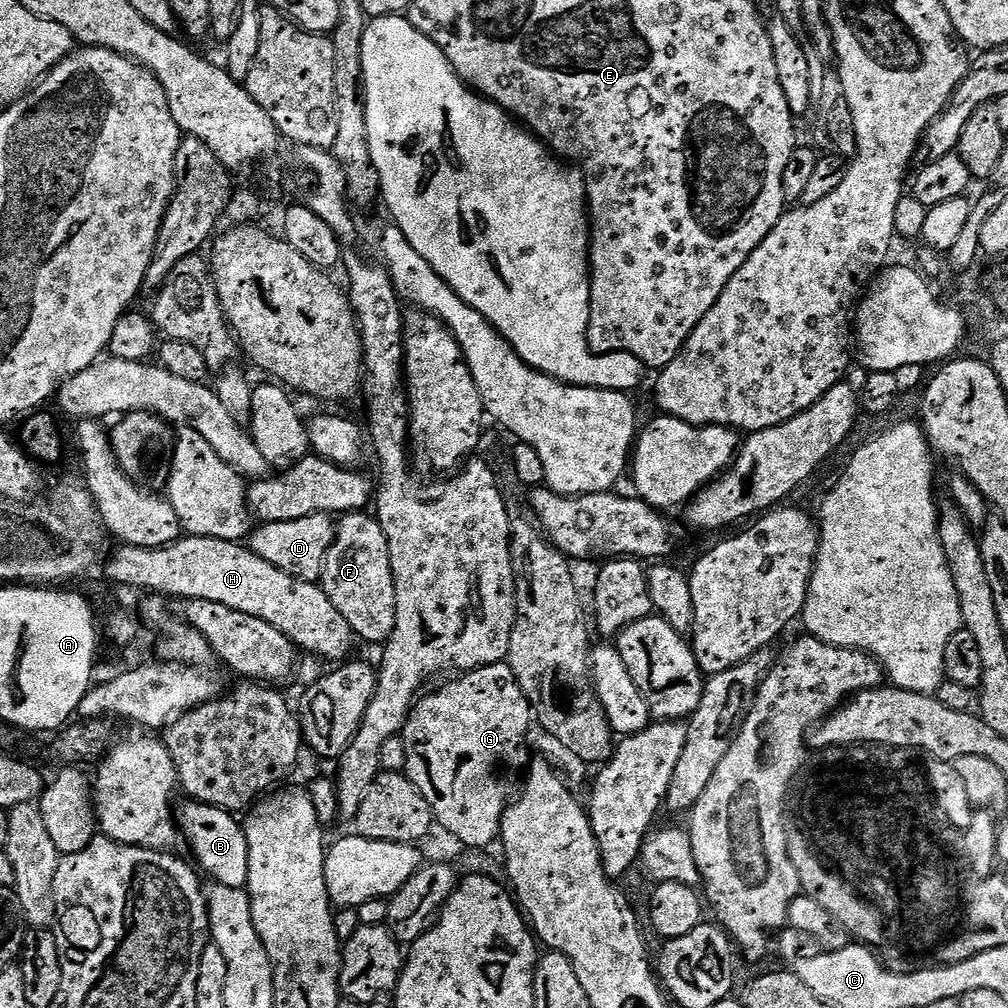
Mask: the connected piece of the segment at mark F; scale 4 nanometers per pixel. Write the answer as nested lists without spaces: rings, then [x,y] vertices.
[[[345,513],[337,521],[335,540],[324,559],[320,585],[350,624],[353,635],[377,646],[387,643],[397,618],[396,587],[390,570],[389,542],[373,515]]]

